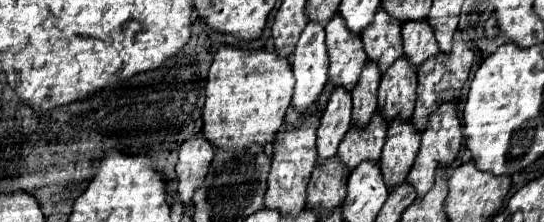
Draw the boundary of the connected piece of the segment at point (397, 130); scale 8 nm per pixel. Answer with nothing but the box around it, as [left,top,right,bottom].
[379,121,421,191]

